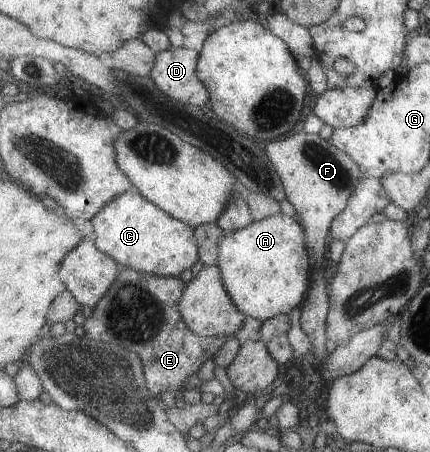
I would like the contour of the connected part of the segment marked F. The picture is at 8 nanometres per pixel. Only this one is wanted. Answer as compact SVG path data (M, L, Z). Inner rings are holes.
M298 131L298 135L286 141L274 141L268 147L270 161L282 179L287 200L294 206L297 218L304 227L308 253L312 253L312 288L301 307L301 325L308 337L312 337L312 353L316 362L326 359L326 325L330 310L329 263L327 245L330 241L332 223L348 208L350 197L362 179L358 163L346 153L322 139L318 134Z

